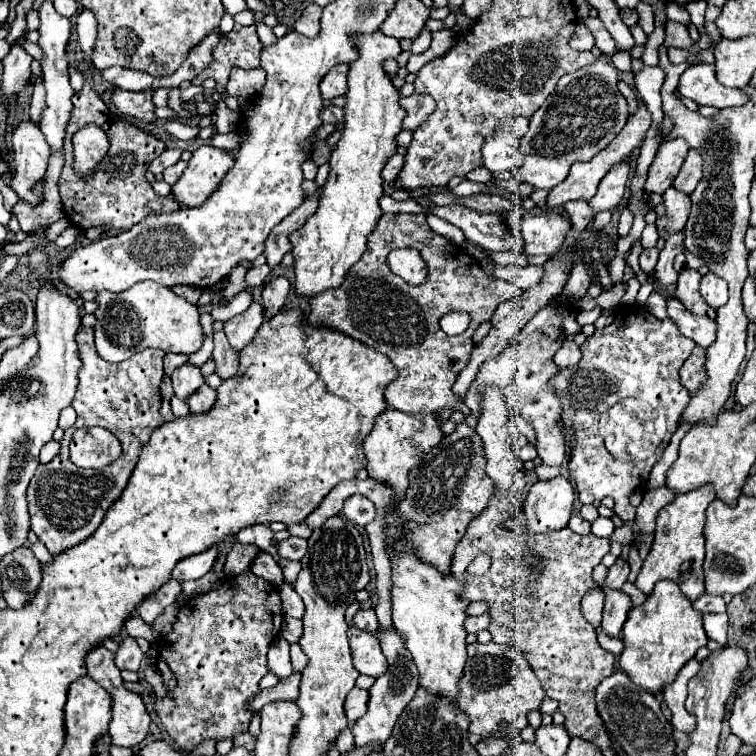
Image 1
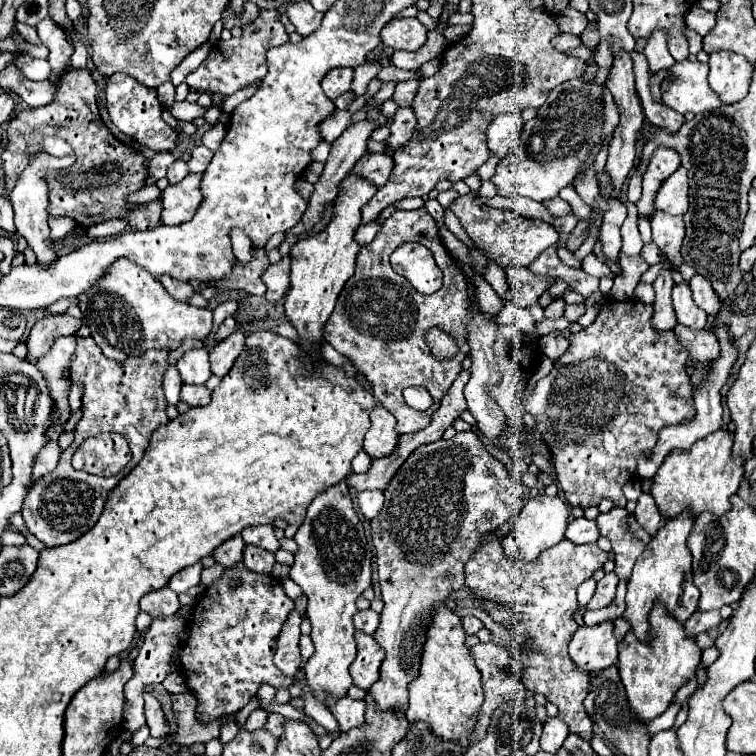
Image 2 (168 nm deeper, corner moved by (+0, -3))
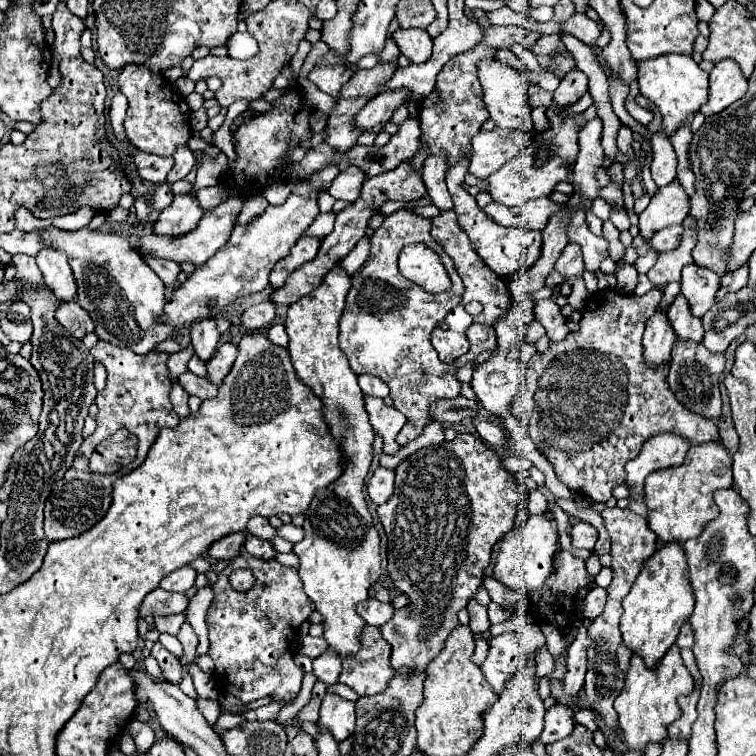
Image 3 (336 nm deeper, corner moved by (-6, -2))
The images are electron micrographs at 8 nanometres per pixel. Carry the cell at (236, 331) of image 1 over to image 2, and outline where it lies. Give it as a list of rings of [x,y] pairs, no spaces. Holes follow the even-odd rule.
[[[239,328],[237,332],[233,332],[227,340],[223,342],[217,342],[215,350],[211,352],[211,372],[217,374],[217,376],[225,376],[233,362],[237,360],[237,356],[243,352],[245,348],[245,338],[247,338],[247,332],[243,328]]]

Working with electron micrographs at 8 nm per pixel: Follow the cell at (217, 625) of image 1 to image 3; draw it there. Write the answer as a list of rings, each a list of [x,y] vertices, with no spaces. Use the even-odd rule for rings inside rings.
[[[243,551],[237,559],[233,559],[233,563],[219,573],[217,583],[213,585],[213,603],[209,605],[209,613],[207,613],[207,627],[209,627],[209,655],[215,661],[215,679],[217,685],[223,693],[231,693],[237,699],[241,699],[243,703],[261,699],[261,697],[271,697],[273,701],[283,701],[283,703],[293,703],[293,699],[297,697],[299,689],[301,689],[301,679],[303,679],[303,671],[293,663],[293,639],[295,639],[295,631],[299,629],[299,625],[303,621],[309,619],[311,611],[313,611],[313,603],[311,599],[305,595],[303,587],[301,587],[301,579],[297,575],[295,567],[285,567],[279,561],[271,559],[271,561],[263,561],[257,559],[253,555],[249,555],[247,551]],[[235,569],[249,569],[253,571],[255,577],[255,585],[249,591],[235,591],[229,583],[229,575]]]

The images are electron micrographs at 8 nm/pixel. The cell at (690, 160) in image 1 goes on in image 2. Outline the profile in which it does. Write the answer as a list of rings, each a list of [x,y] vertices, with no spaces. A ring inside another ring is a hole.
[[[681,166],[673,172],[671,178],[667,178],[661,188],[659,196],[655,198],[655,208],[665,210],[669,214],[685,214],[689,204],[689,182],[687,182],[687,170]]]

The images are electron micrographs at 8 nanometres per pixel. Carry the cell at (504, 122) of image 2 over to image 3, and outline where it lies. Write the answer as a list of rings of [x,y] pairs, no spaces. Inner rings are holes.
[[[481,59],[477,63],[477,75],[483,87],[483,99],[487,105],[487,111],[491,119],[495,121],[497,127],[503,129],[523,129],[531,131],[533,121],[531,121],[531,103],[529,103],[529,93],[527,93],[527,81],[515,71],[513,67],[497,61],[497,59]]]

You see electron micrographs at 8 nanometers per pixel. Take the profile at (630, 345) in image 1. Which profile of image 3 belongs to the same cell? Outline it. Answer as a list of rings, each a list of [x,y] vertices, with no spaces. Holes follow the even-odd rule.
[[[599,289],[595,293],[591,293],[585,301],[585,307],[583,307],[583,315],[581,315],[581,321],[579,321],[579,331],[577,333],[569,333],[563,341],[549,341],[549,349],[545,353],[537,353],[533,355],[533,359],[529,361],[529,365],[525,367],[523,371],[523,387],[521,391],[523,393],[531,393],[531,409],[527,413],[529,417],[529,435],[535,443],[535,447],[539,449],[539,453],[553,465],[555,469],[555,475],[561,483],[565,483],[571,491],[575,493],[583,493],[587,495],[589,499],[593,501],[601,501],[605,503],[609,497],[611,497],[611,489],[621,485],[625,481],[625,463],[631,461],[633,457],[637,457],[641,453],[641,447],[647,439],[651,439],[653,435],[659,435],[659,433],[667,433],[667,431],[687,431],[687,439],[695,445],[701,445],[701,443],[709,443],[709,441],[721,441],[721,435],[719,435],[719,427],[717,427],[717,421],[713,419],[701,419],[699,415],[693,415],[691,411],[685,411],[685,407],[681,407],[681,403],[677,403],[677,399],[673,399],[673,393],[669,391],[667,383],[665,383],[665,375],[667,375],[667,367],[665,371],[649,371],[649,367],[645,367],[645,363],[641,363],[641,337],[643,337],[643,331],[645,331],[645,323],[647,319],[657,311],[657,305],[661,301],[661,291],[659,289],[651,289],[649,293],[645,295],[625,295],[625,293],[619,293],[615,289]]]

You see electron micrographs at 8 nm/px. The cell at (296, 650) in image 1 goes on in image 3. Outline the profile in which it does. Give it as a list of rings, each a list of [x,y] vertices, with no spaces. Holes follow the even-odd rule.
[[[269,703],[269,705],[259,707],[255,711],[245,711],[245,713],[241,713],[241,717],[247,719],[247,721],[275,721],[279,709],[281,709],[281,705]]]

